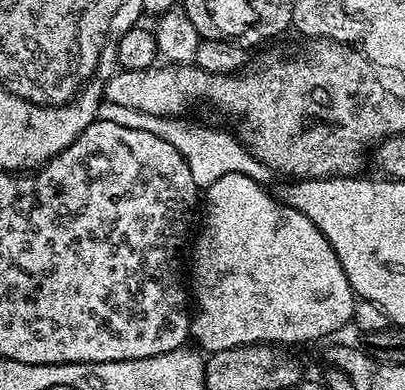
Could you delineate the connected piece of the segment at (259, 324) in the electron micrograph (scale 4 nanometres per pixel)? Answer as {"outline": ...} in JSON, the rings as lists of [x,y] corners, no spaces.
{"outline":[[[225,173],[221,181],[213,181],[211,187],[205,191],[205,207],[207,203],[207,228],[203,231],[203,244],[199,247],[199,256],[195,259],[195,283],[193,279],[193,299],[199,302],[199,308],[194,308],[191,320],[191,335],[200,343],[198,346],[204,352],[210,353],[221,349],[233,349],[241,345],[254,343],[270,343],[272,345],[295,345],[291,343],[311,343],[314,339],[323,339],[334,331],[339,331],[343,326],[352,322],[355,314],[357,296],[351,290],[349,281],[345,277],[345,269],[341,269],[341,261],[337,261],[337,253],[333,253],[333,245],[309,221],[305,213],[287,207],[280,203],[266,186],[249,177],[241,177],[241,173]]]}

